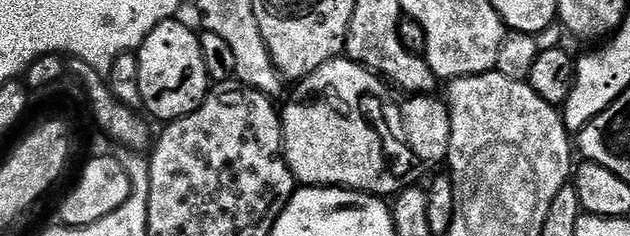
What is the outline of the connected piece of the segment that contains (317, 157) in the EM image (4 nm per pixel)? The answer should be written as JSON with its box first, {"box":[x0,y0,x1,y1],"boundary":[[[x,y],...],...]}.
{"box":[280,55,450,199],"boundary":[[[344,55],[322,63],[318,71],[299,82],[298,89],[301,101],[292,101],[282,109],[280,126],[284,132],[283,164],[290,167],[301,186],[343,187],[388,199],[401,189],[420,183],[424,176],[427,178],[436,171],[431,169],[439,165],[441,168],[447,162],[450,115],[447,104],[441,98],[439,101],[439,96],[397,95],[384,78]]]}

